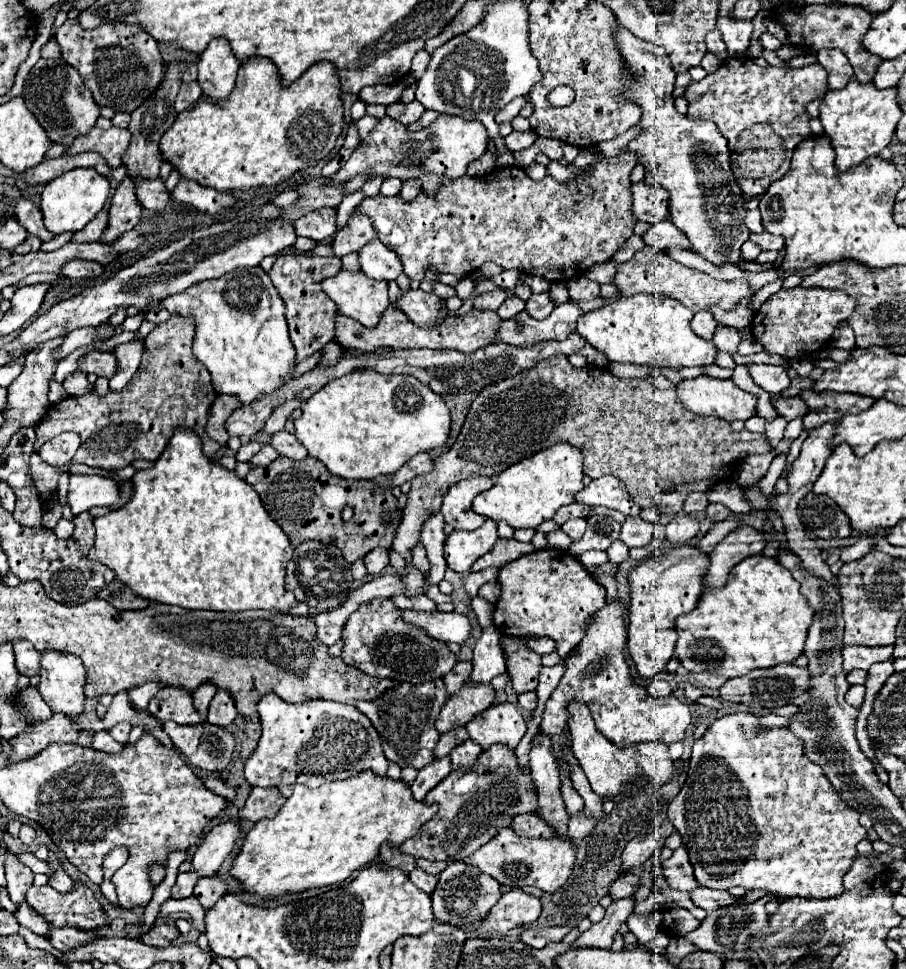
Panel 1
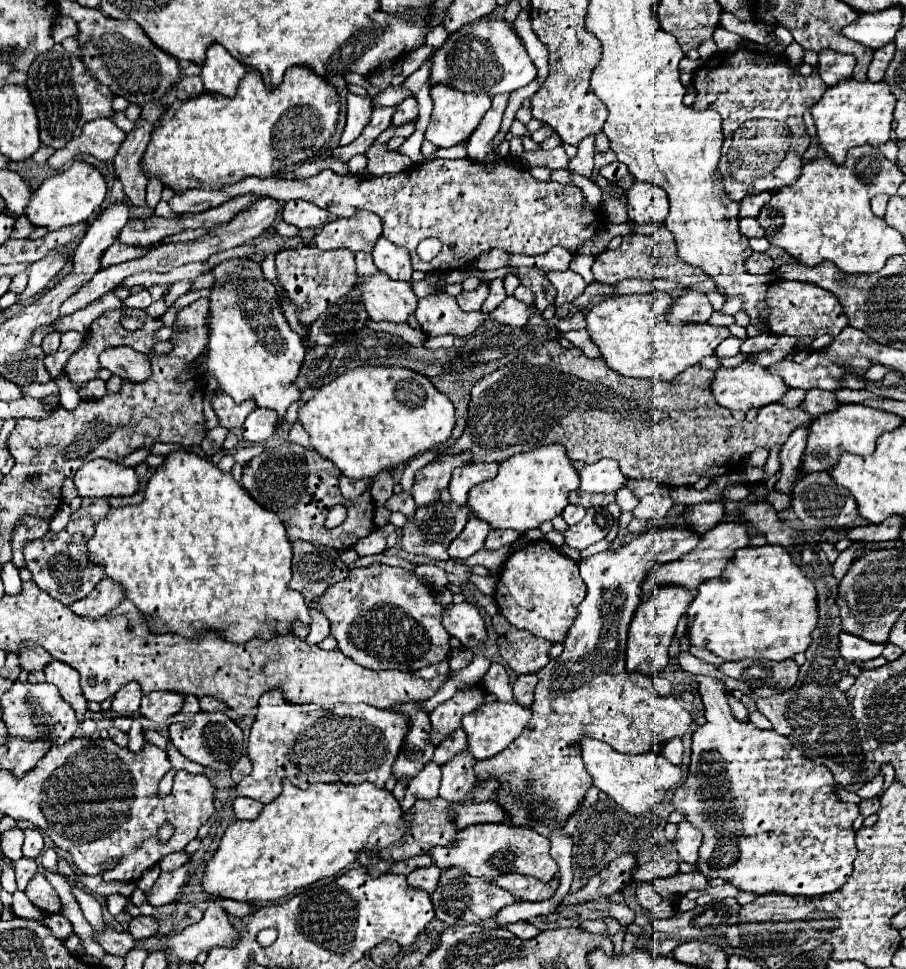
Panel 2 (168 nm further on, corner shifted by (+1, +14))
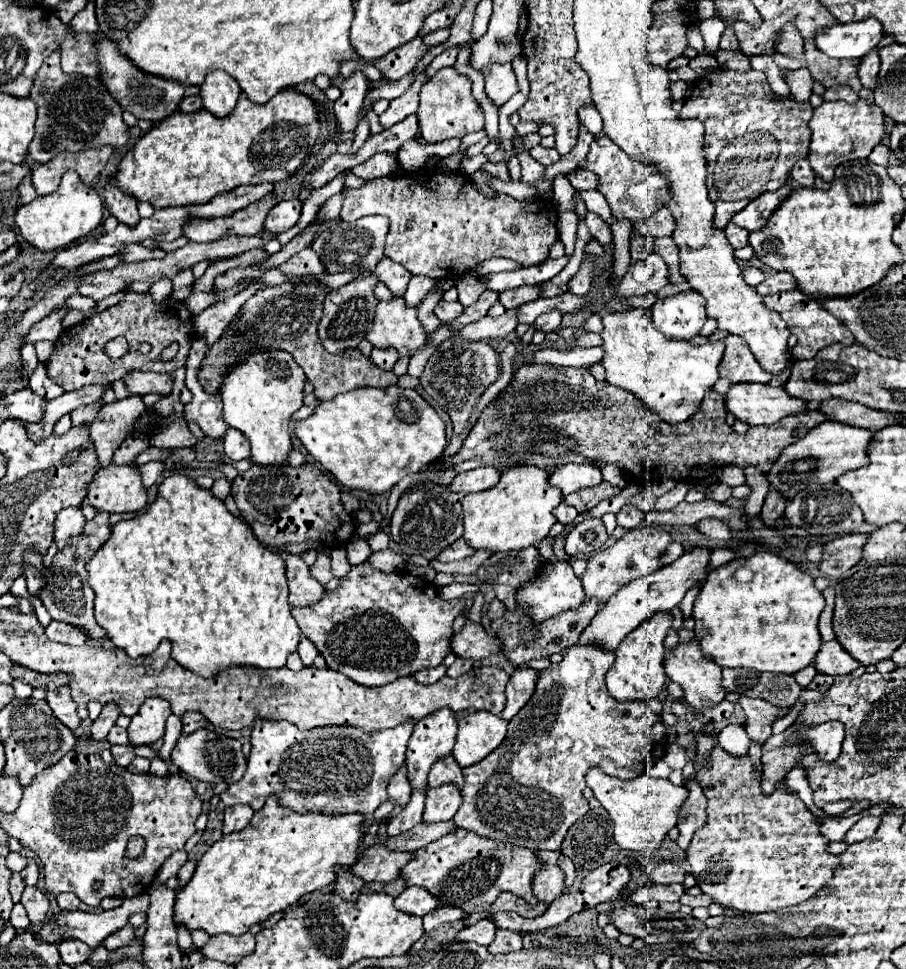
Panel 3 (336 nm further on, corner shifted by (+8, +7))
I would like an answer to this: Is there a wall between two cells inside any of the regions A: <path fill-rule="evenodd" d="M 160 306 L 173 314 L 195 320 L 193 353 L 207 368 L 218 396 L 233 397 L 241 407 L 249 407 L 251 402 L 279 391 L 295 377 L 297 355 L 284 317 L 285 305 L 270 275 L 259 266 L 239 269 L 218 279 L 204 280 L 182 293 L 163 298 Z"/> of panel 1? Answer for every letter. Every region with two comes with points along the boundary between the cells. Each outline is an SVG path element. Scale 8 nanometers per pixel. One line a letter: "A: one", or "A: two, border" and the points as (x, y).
A: one

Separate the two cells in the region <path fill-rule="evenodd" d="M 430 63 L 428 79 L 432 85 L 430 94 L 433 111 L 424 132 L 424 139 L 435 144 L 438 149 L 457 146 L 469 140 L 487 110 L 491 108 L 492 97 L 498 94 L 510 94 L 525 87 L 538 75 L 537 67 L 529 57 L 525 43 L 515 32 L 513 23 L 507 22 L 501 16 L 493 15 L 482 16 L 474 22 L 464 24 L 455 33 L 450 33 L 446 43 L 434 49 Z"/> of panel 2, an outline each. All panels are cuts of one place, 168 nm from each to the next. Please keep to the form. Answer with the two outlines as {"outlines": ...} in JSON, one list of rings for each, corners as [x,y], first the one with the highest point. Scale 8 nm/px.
{"outlines":[[[[482,16],[450,33],[448,40],[430,56],[429,82],[444,85],[466,93],[482,93],[489,97],[510,94],[531,83],[538,75],[525,43],[503,17]]],[[[435,84],[430,94],[433,111],[424,132],[424,139],[435,144],[438,149],[457,146],[469,140],[492,105],[492,97],[487,94],[460,92],[460,90],[444,85]]]]}

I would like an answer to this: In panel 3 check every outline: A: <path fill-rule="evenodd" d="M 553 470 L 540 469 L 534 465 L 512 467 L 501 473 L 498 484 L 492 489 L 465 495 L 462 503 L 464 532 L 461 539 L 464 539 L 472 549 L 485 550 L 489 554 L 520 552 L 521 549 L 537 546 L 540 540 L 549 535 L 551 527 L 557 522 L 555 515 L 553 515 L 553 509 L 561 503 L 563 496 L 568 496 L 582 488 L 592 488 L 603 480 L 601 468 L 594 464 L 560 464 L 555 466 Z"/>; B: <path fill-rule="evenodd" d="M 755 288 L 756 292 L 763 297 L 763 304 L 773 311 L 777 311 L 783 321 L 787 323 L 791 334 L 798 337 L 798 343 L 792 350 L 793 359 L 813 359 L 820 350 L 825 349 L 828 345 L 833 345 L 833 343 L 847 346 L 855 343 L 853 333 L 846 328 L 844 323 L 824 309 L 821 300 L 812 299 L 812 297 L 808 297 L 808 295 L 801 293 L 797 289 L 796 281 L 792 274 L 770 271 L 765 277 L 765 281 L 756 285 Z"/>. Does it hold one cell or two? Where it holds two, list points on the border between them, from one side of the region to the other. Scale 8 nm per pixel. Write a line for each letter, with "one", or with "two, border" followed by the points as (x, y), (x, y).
A: two, border (549, 471), (547, 479), (563, 495)
B: two, border (796, 289), (792, 288), (767, 294), (763, 298)

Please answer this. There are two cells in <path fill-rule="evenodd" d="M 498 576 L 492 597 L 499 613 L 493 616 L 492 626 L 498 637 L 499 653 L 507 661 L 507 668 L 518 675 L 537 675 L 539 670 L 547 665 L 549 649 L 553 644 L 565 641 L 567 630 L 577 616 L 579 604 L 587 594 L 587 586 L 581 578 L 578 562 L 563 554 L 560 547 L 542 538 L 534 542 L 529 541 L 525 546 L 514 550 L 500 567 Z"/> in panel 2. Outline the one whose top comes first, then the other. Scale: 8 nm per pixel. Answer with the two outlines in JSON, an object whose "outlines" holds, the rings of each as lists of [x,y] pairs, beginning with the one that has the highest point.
{"outlines":[[[[542,538],[514,550],[500,567],[498,576],[492,596],[498,612],[516,628],[531,631],[550,642],[563,643],[567,630],[575,621],[579,604],[587,594],[578,562]]],[[[501,613],[495,614],[492,620],[499,653],[507,661],[507,668],[518,675],[537,675],[547,665],[549,649],[554,642],[512,626]]]]}

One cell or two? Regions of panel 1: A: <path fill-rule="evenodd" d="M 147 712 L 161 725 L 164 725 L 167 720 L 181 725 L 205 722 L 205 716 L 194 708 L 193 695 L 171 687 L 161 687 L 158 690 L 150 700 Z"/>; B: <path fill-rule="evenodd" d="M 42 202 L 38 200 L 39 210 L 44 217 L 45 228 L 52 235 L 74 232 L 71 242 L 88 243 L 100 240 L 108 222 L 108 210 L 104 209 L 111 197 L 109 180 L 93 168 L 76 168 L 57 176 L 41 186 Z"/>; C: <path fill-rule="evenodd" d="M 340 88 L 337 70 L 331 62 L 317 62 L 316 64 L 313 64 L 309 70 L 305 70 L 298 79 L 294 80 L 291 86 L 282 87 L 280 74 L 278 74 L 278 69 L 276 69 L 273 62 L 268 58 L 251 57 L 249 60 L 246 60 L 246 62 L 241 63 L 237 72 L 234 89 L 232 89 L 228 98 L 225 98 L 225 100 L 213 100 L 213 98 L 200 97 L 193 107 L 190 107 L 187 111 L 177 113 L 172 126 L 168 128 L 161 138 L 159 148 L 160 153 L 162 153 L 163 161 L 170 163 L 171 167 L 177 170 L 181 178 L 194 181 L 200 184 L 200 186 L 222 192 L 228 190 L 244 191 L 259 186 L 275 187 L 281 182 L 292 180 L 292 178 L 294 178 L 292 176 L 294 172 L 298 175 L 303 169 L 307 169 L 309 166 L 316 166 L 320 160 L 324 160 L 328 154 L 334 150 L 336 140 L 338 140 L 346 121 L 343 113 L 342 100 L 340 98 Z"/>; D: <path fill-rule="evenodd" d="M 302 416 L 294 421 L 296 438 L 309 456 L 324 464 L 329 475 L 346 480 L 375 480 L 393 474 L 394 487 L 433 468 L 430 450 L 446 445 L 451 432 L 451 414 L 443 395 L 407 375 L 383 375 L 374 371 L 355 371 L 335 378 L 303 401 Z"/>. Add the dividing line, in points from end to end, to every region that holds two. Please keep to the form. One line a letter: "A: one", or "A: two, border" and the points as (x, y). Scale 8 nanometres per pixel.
A: one
B: two, border (103, 210), (89, 222), (75, 233)
C: one
D: two, border (428, 453), (419, 452), (393, 474)

